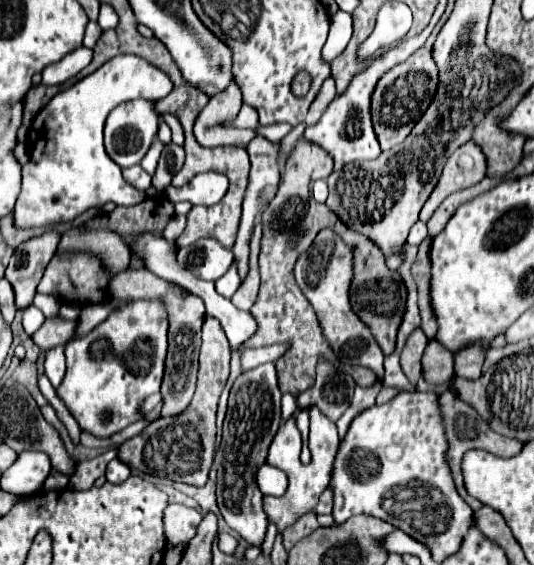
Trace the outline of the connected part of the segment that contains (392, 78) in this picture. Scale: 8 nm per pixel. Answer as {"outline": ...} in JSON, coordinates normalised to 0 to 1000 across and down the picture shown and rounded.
{"outline":[[[820,48],[813,51],[813,62],[805,62],[805,73],[783,87],[768,104],[742,115],[734,126],[727,126],[712,147],[704,150],[704,161],[697,168],[697,214],[700,232],[708,239],[715,267],[727,267],[738,257],[749,257],[779,221],[779,214],[794,204],[798,189],[813,175],[813,161],[820,150],[820,119],[809,104],[809,80],[820,62]]]}

